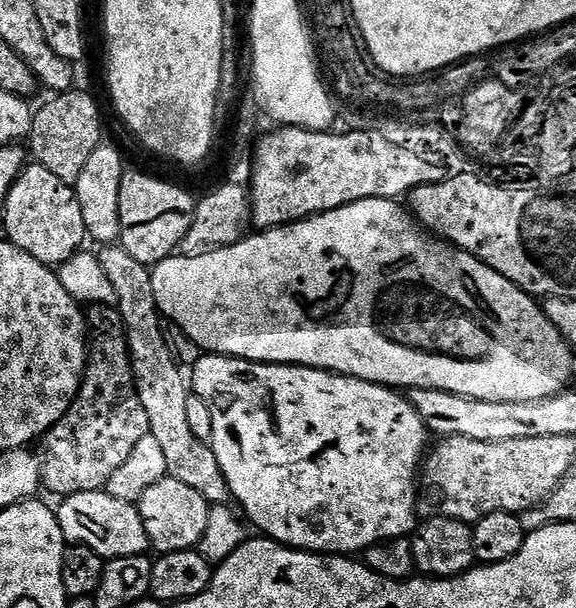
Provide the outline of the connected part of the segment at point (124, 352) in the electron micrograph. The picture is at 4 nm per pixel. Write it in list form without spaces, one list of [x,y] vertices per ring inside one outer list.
[[[114,309],[103,311],[106,312],[99,317],[98,324],[92,327],[86,372],[82,375],[78,396],[68,413],[64,413],[58,424],[46,432],[46,448],[40,451],[42,487],[57,497],[103,490],[112,473],[128,461],[136,444],[150,434],[148,413],[134,385],[134,370],[130,364],[122,316]]]

